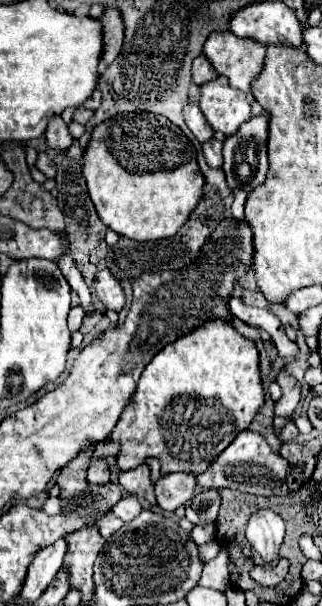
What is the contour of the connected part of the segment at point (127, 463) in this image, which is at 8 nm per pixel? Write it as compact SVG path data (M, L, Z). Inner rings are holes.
M208 320L202 324L202 328L194 328L194 332L188 332L188 336L180 336L172 344L166 344L162 352L158 352L144 368L136 384L134 398L130 398L130 404L126 404L126 412L122 412L122 420L118 420L112 434L112 440L122 444L116 464L120 470L130 470L144 464L148 456L156 456L162 464L162 474L202 474L218 452L222 452L238 436L238 432L250 426L262 404L264 388L260 378L260 352L256 344L240 336L226 320Z

